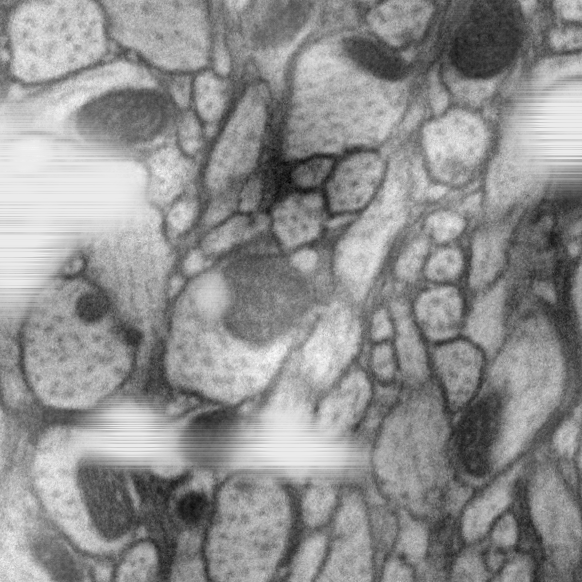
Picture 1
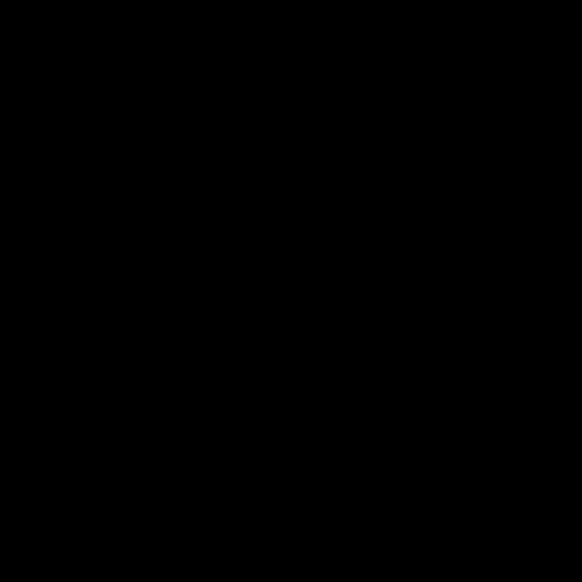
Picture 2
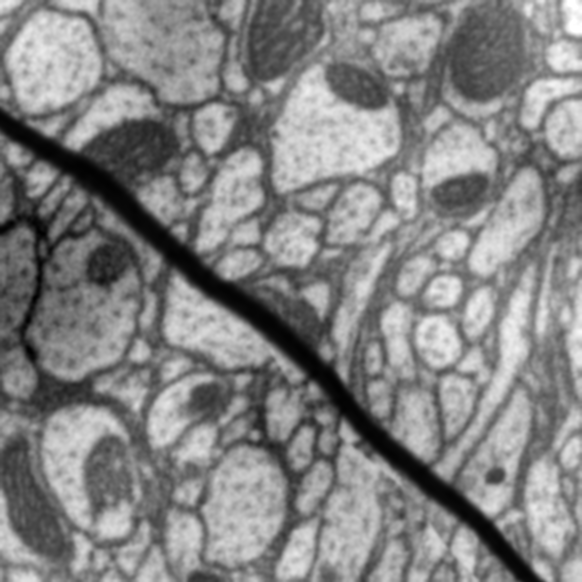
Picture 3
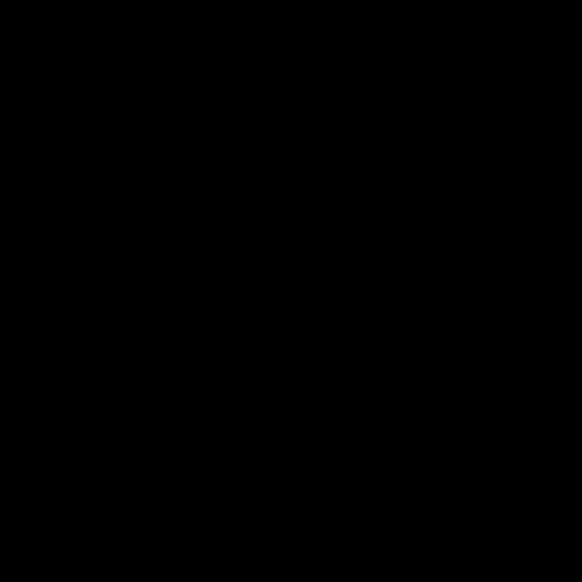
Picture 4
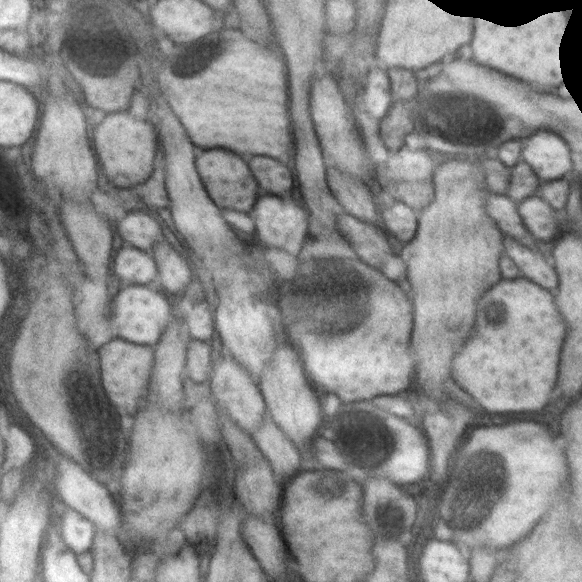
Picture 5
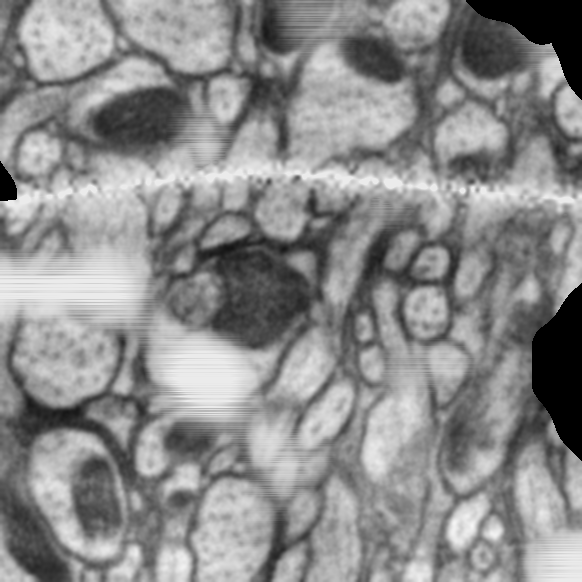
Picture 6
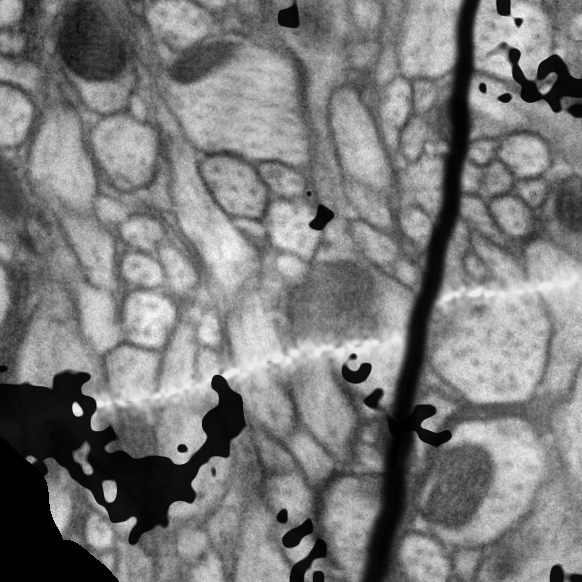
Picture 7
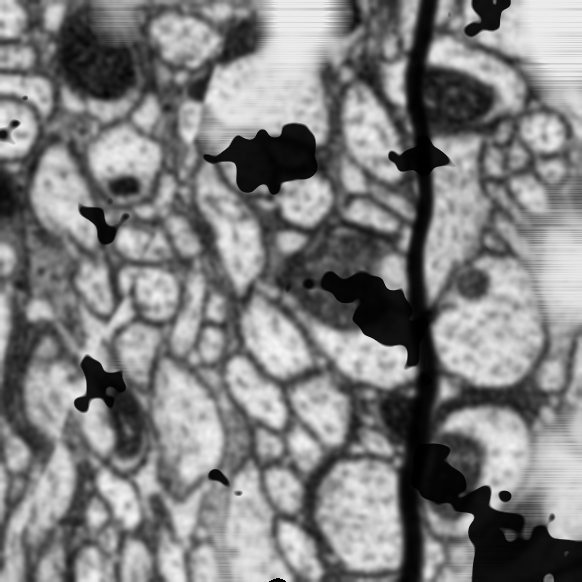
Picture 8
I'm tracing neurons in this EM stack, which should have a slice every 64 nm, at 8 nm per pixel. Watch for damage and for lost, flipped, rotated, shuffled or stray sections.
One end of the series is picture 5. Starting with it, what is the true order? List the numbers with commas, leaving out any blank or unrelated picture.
5, 7, 1, 8, 6, 3

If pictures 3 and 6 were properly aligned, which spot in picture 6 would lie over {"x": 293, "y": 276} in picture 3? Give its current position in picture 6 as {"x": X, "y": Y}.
{"x": 284, "y": 244}

